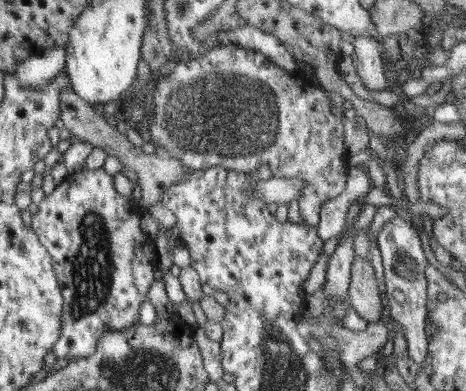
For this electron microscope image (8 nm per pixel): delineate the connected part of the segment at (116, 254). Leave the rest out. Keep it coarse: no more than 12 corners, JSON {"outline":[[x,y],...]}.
{"outline":[[84,168],[31,227],[62,306],[57,358],[140,318],[160,274],[148,211]]}

